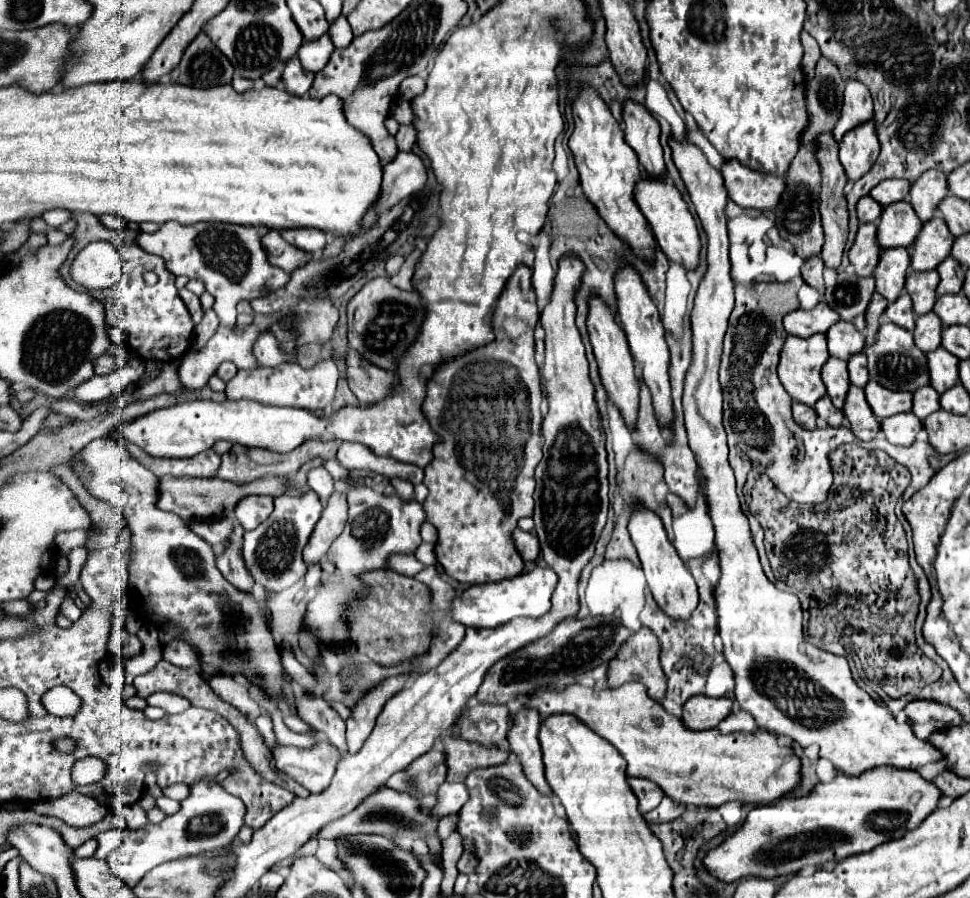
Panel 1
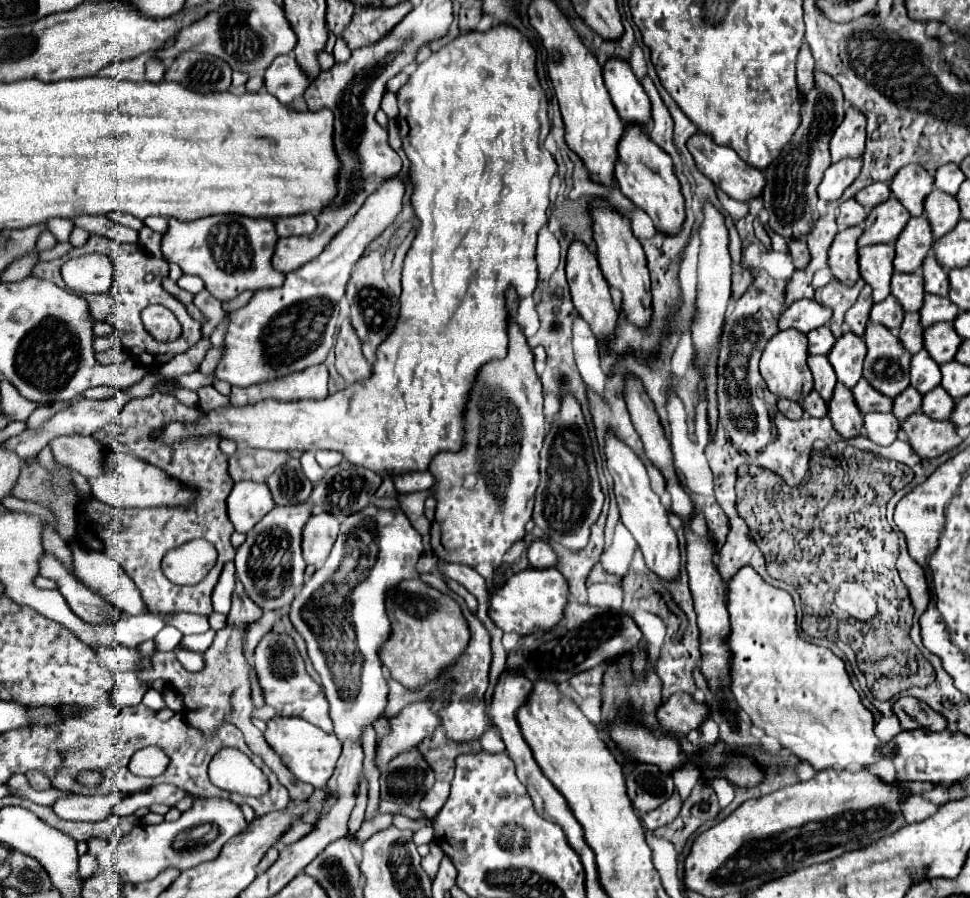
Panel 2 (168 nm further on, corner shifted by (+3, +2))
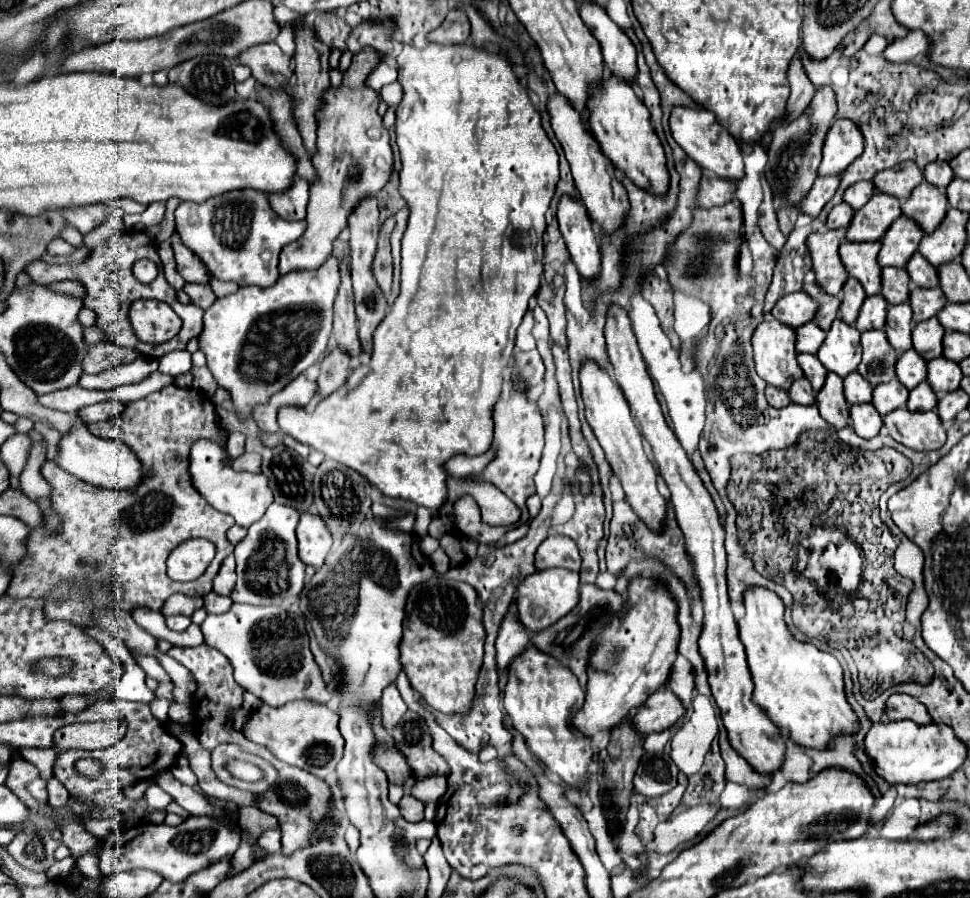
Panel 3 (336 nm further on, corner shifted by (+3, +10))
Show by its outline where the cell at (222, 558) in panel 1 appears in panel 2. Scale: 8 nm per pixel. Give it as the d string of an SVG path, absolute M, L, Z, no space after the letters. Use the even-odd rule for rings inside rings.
M237 581L235 595L233 595L233 607L231 607L231 611L227 615L227 629L219 631L215 643L203 653L205 667L199 673L185 671L183 665L177 661L175 653L169 651L169 653L155 653L153 655L153 669L149 673L139 673L139 675L145 677L147 685L151 685L157 679L175 685L175 689L183 695L187 721L195 729L199 729L203 735L211 737L213 731L217 731L217 727L223 721L233 723L243 733L243 739L245 739L247 747L255 755L259 755L265 761L265 765L277 777L281 777L281 783L287 787L291 799L307 799L315 791L315 787L295 779L293 773L287 771L287 767L281 763L277 753L267 745L267 741L263 741L263 733L257 727L253 727L253 723L251 723L251 711L253 711L253 701L251 701L251 665L249 665L249 661L245 659L245 653L243 653L243 637L245 637L247 625L259 621L261 615L263 615L263 611L257 605L251 605L251 599L245 595L243 585L239 585L239 581Z

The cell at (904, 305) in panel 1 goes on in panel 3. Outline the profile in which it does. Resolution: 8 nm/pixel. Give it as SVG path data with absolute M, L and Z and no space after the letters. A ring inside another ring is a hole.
M873 295L865 299L865 305L859 311L857 323L855 327L859 331L867 331L867 329L883 329L883 321L887 319L887 309L889 303L883 301L883 295Z

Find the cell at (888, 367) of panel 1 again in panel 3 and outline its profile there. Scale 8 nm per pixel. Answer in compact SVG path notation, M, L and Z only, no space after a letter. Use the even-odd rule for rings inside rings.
M875 329L865 331L861 335L861 345L863 345L863 359L857 371L871 385L889 383L891 379L895 379L895 361L899 359L899 353L891 349L887 335Z

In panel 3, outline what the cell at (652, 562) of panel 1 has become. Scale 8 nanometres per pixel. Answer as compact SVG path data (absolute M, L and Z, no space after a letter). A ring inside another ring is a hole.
M585 363L581 367L581 395L585 401L585 417L605 451L605 459L613 469L613 475L621 481L625 499L631 505L633 513L649 525L649 529L659 529L663 517L667 515L667 501L657 489L657 471L649 455L643 449L643 437L639 427L633 423L629 405L619 391L619 385L611 379L607 371L601 371L595 363Z

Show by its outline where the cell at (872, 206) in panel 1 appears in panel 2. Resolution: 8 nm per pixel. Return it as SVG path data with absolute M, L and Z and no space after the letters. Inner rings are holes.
M849 199L849 201L843 201L839 207L837 225L839 225L839 229L851 227L851 225L863 225L865 217L867 217L865 209L855 199Z

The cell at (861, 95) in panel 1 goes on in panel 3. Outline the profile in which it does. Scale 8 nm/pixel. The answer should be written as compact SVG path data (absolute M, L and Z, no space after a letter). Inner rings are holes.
M847 119L835 121L823 145L819 175L837 175L845 171L847 165L859 157L859 153L863 153L863 135L855 129L855 123Z

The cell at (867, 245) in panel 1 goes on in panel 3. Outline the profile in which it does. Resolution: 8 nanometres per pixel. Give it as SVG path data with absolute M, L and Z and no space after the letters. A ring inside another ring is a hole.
M835 229L827 233L813 233L807 239L807 247L813 259L813 269L817 273L817 283L829 295L843 293L843 281L847 281L847 271L839 257L839 245L845 239L845 229Z

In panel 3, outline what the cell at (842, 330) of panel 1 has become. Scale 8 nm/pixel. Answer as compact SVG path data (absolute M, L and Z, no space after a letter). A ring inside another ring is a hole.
M805 323L797 327L797 353L817 353L825 341L825 331L819 325Z

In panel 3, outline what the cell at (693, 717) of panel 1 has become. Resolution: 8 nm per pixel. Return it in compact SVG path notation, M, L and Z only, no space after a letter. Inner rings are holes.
M671 691L653 693L635 713L633 725L637 731L649 735L653 731L665 731L677 723L685 715L685 707L681 699Z

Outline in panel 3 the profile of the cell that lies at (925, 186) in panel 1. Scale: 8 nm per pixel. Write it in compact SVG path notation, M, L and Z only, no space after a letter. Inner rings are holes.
M903 161L873 177L873 183L879 191L889 193L897 199L907 199L921 181L923 181L923 171L913 161Z

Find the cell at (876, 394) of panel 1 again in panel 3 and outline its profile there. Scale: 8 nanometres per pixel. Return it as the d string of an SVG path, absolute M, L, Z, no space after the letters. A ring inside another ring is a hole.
M853 371L847 379L843 379L843 389L845 389L845 399L847 399L851 405L871 403L873 387L871 387L869 381L865 381L857 371Z

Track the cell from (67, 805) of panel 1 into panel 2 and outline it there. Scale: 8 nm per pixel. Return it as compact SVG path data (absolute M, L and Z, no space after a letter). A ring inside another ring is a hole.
M111 793L111 795L69 795L59 799L53 805L53 811L57 817L67 821L101 821L111 815L111 809L123 801L127 795L123 793Z

